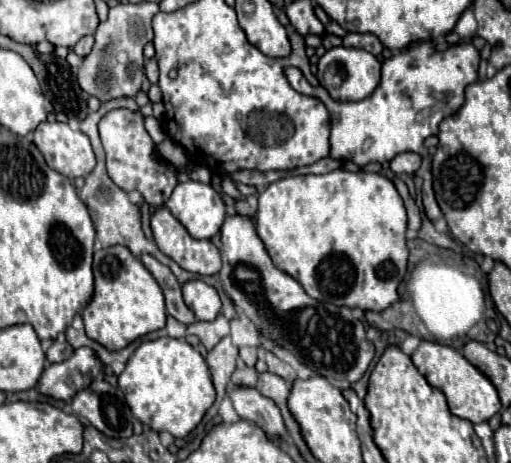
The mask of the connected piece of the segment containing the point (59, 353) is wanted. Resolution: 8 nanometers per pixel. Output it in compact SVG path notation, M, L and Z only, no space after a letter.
M57 339L57 341L53 341L53 345L47 349L47 361L49 363L61 363L61 361L65 361L65 359L69 359L71 355L73 355L73 349L71 349L71 345L67 343L67 341L63 341L63 339Z

